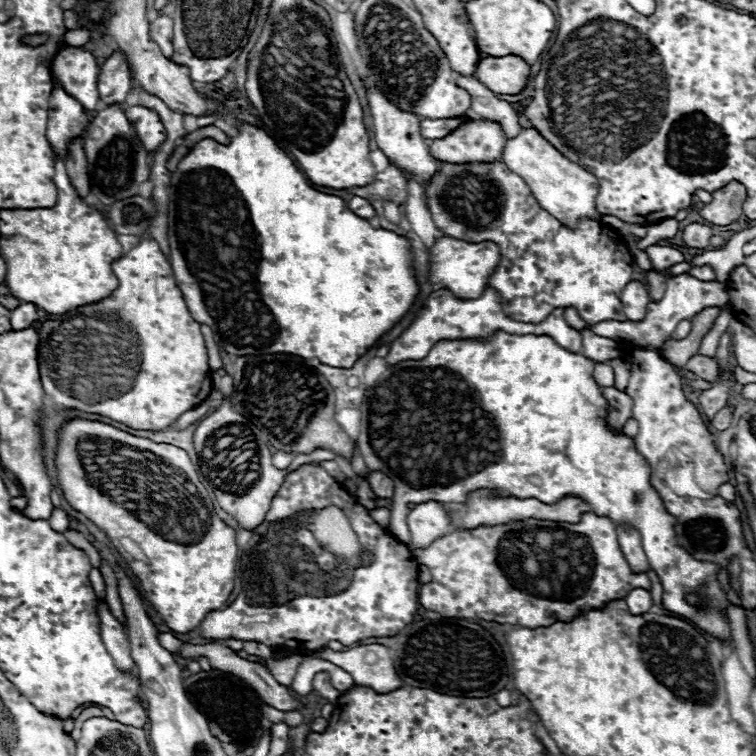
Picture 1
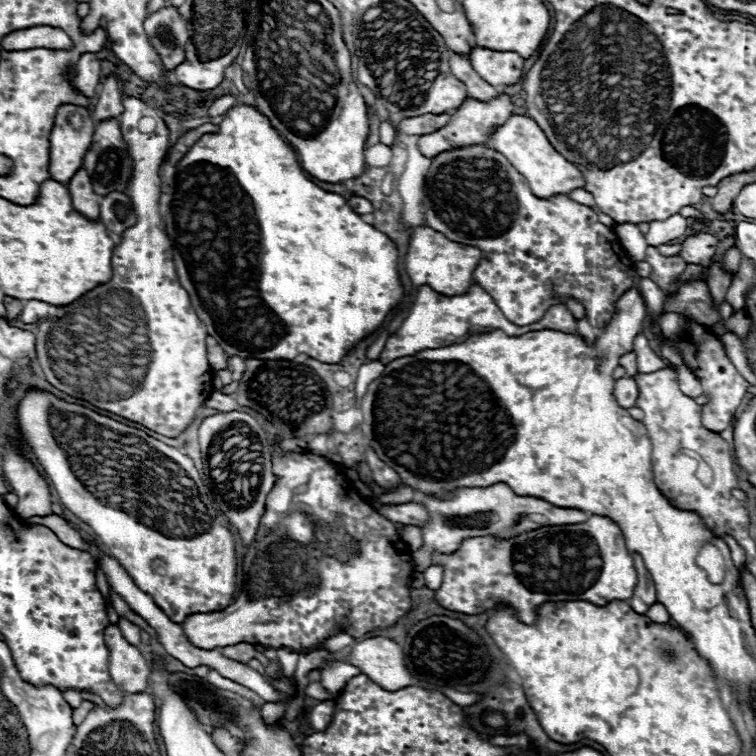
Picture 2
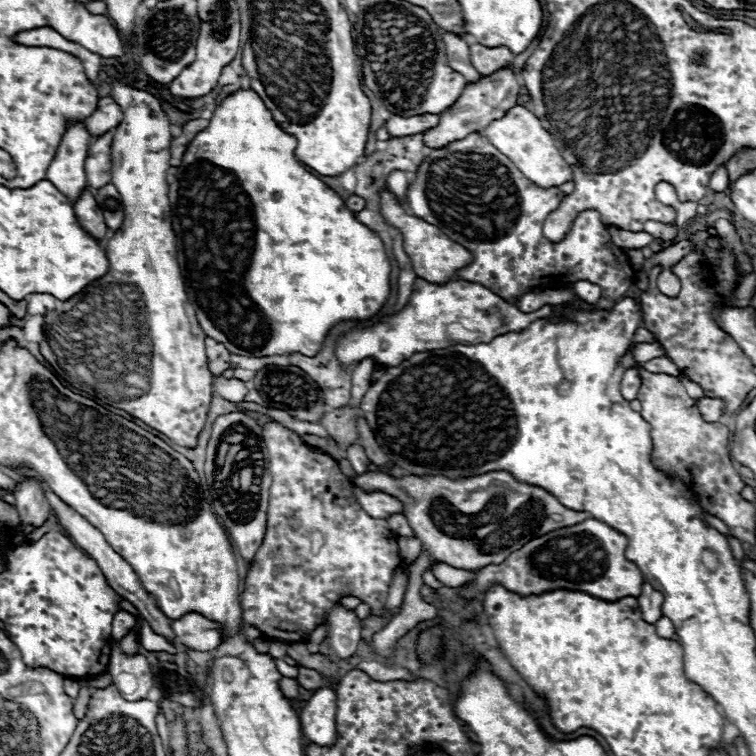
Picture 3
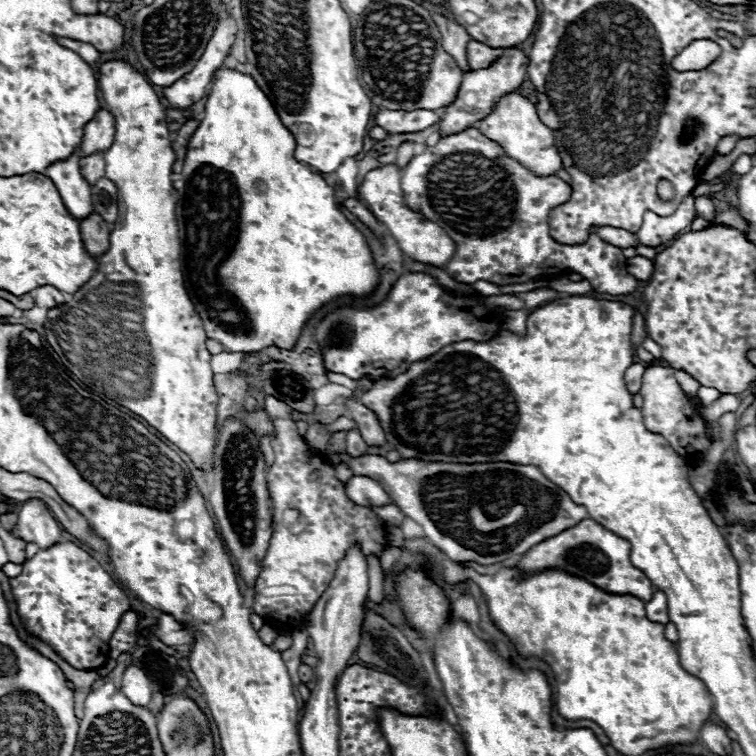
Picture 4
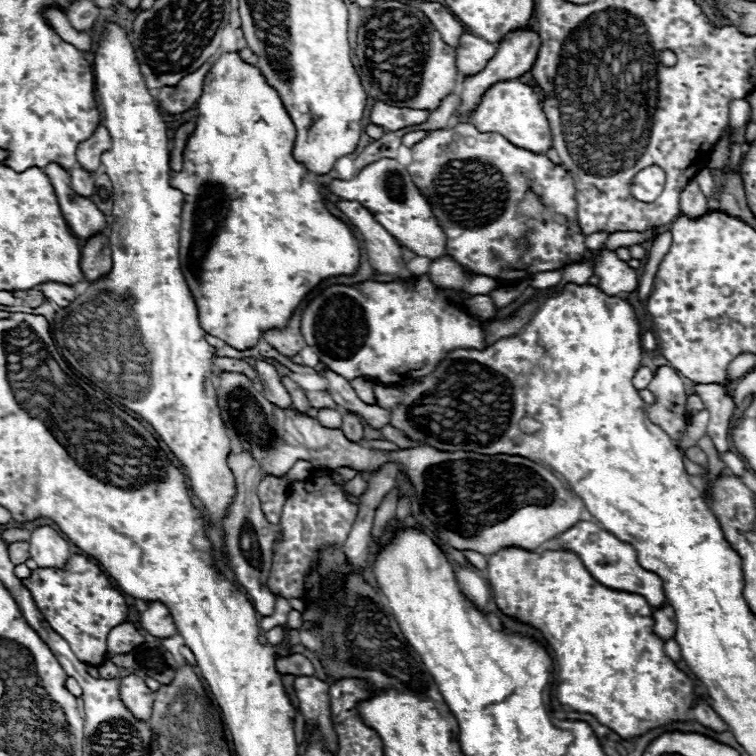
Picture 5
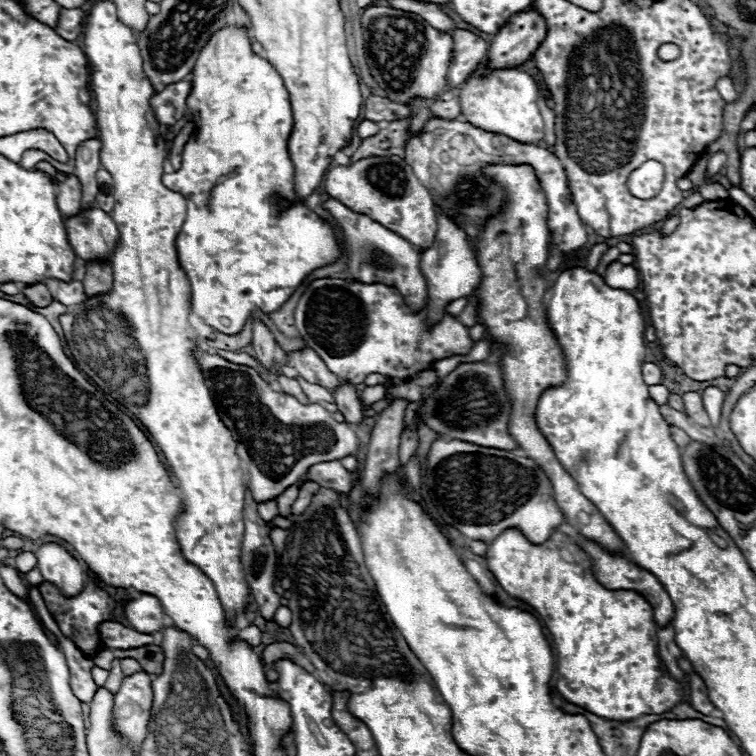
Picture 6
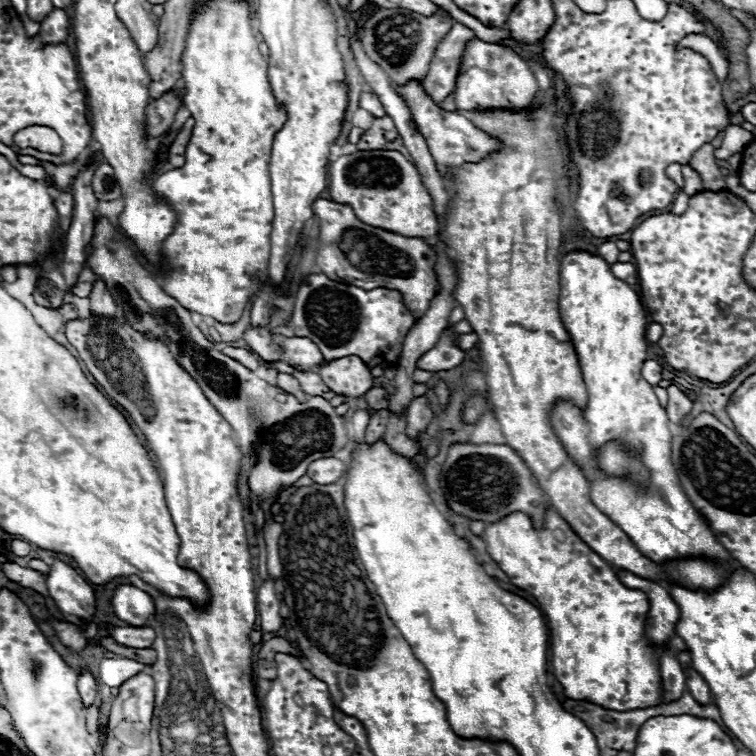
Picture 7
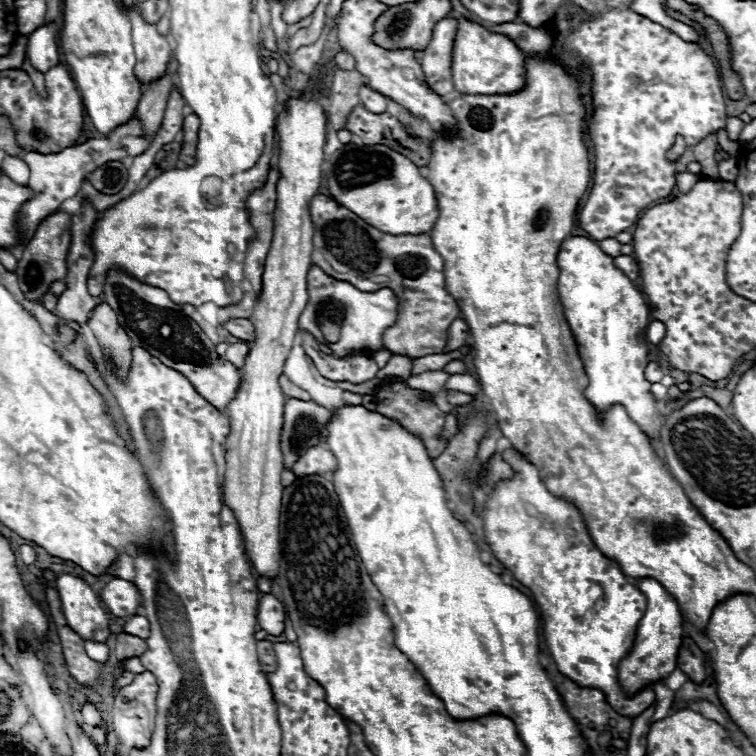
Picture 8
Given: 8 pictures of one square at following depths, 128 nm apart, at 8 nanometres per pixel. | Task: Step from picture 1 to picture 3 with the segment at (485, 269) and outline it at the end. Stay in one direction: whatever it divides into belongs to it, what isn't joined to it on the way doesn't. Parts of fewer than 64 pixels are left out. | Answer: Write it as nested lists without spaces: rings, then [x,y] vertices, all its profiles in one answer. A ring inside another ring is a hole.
[[[386,188],[382,190],[380,206],[382,206],[382,216],[394,228],[398,228],[402,232],[402,236],[404,236],[404,250],[406,250],[408,258],[412,260],[412,268],[414,268],[414,274],[418,278],[430,280],[432,284],[446,284],[446,282],[456,278],[458,270],[462,270],[466,264],[470,264],[470,260],[472,260],[472,252],[470,250],[462,248],[460,244],[450,240],[446,234],[442,234],[438,228],[434,228],[432,224],[424,222],[422,218],[406,214]]]

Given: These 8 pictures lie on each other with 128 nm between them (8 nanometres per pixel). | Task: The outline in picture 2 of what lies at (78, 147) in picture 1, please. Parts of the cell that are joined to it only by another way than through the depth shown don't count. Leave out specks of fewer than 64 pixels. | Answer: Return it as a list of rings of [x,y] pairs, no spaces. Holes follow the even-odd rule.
[[[80,168],[68,182],[68,190],[72,196],[72,206],[90,220],[98,220],[98,194],[92,190],[90,176],[84,168]]]

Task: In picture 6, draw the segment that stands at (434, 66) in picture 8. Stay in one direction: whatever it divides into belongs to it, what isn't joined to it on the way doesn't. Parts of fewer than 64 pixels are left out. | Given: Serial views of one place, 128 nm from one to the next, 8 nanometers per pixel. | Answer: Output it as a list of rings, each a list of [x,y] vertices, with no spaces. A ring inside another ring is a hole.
[[[456,28],[452,32],[454,48],[452,48],[452,60],[448,66],[448,88],[454,88],[484,62],[488,52],[488,42],[468,30]],[[414,100],[410,102],[410,108],[412,108],[412,116],[410,116],[410,132],[412,136],[420,134],[428,116],[430,116],[430,104],[432,100]]]

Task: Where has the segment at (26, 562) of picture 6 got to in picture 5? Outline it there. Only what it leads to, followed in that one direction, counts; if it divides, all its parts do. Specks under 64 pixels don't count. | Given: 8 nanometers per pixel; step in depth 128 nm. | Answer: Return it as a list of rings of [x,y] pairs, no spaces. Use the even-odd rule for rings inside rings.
[[[10,542],[8,544],[8,554],[14,564],[24,564],[30,554],[28,554],[28,542]]]

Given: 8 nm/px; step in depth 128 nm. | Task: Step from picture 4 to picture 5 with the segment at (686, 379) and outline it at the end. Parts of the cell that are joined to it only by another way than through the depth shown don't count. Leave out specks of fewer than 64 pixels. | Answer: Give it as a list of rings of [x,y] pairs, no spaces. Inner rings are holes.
[[[696,384],[694,394],[704,400],[704,406],[710,412],[710,422],[706,426],[706,434],[712,438],[718,454],[730,450],[728,444],[728,430],[734,414],[734,402],[730,396],[726,396],[726,390],[716,384]]]

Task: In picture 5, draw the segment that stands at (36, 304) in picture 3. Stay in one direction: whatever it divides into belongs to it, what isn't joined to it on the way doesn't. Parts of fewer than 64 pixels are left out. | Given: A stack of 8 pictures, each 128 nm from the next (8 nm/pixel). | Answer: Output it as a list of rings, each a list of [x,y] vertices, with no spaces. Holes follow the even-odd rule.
[[[46,282],[44,284],[39,284],[36,289],[42,290],[44,298],[66,308],[74,298],[76,298],[76,292],[72,286],[66,286],[66,284],[56,284],[56,282]]]

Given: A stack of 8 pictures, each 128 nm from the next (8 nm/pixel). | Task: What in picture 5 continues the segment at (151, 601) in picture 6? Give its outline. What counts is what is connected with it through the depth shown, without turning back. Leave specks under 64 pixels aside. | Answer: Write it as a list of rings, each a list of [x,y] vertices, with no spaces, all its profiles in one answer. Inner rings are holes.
[[[160,602],[148,604],[148,610],[144,614],[140,614],[140,624],[144,630],[148,630],[156,638],[170,638],[176,634],[172,616],[170,616],[168,608]]]

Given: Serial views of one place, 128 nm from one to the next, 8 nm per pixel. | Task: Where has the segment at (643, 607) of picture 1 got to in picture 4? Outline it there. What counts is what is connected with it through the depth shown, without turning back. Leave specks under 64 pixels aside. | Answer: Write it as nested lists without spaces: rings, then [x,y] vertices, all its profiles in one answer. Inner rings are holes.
[[[656,590],[652,594],[652,598],[646,602],[646,618],[650,622],[660,622],[660,624],[668,624],[668,604],[666,604],[666,594]]]

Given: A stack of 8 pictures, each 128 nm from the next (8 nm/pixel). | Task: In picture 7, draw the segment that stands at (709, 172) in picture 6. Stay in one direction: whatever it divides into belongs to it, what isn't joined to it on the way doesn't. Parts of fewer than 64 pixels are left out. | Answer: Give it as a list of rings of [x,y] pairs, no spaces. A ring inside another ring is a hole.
[[[728,126],[726,128],[726,136],[722,140],[722,146],[714,150],[714,158],[718,160],[728,160],[734,154],[740,154],[750,142],[754,140],[754,136],[750,132],[746,132],[740,126]]]

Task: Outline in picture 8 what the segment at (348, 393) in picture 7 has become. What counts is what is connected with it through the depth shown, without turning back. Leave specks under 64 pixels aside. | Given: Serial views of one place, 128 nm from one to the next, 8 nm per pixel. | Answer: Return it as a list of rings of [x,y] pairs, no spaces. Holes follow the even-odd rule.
[[[308,332],[304,334],[304,342],[302,342],[306,354],[312,358],[314,366],[318,368],[318,372],[332,380],[332,382],[352,382],[352,384],[362,384],[366,380],[376,378],[378,366],[370,356],[344,356],[344,358],[334,358],[330,354],[320,352],[318,342],[314,336],[310,336]]]

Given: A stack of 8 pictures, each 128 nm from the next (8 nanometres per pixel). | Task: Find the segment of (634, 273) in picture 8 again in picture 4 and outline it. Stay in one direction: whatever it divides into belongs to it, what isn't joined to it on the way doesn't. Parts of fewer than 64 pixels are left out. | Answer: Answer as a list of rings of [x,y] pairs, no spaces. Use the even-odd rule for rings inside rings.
[[[468,128],[464,132],[440,138],[436,146],[428,146],[422,154],[414,156],[402,172],[402,192],[406,196],[408,208],[422,212],[456,242],[456,252],[444,268],[444,272],[456,282],[474,284],[478,280],[486,280],[496,286],[510,286],[524,284],[538,276],[552,280],[568,272],[578,272],[598,292],[618,296],[636,290],[638,280],[626,270],[626,258],[622,250],[604,242],[598,236],[598,228],[590,228],[588,240],[584,244],[574,246],[558,244],[548,236],[546,216],[550,208],[556,208],[570,198],[572,188],[558,176],[538,178],[530,174],[516,160],[508,158],[506,152],[494,140],[486,138],[476,128]]]

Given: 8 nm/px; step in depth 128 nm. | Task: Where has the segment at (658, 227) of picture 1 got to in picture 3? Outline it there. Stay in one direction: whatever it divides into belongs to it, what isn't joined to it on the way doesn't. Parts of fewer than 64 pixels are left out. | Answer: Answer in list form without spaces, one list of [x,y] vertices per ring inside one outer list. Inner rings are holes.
[[[678,202],[676,204],[676,220],[672,222],[678,230],[690,220],[690,218],[694,218],[696,216],[696,202]],[[610,226],[608,232],[610,232],[614,244],[620,248],[626,248],[626,250],[638,250],[638,248],[644,248],[656,240],[648,232],[628,232],[628,230],[620,230],[616,226]]]

